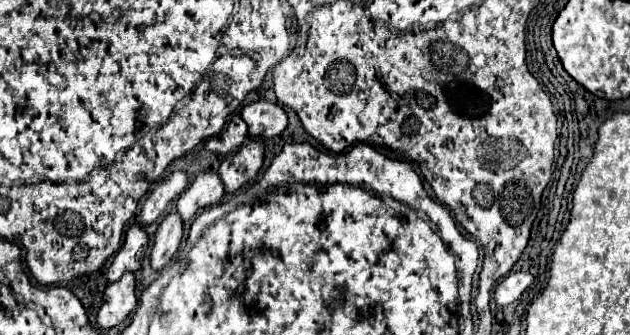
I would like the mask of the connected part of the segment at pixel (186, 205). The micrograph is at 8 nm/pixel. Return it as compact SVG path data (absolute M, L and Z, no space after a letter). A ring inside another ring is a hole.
M201 172L187 190L177 200L177 212L181 214L183 222L191 220L197 212L201 212L207 206L219 204L225 194L223 182L219 180L217 172Z

